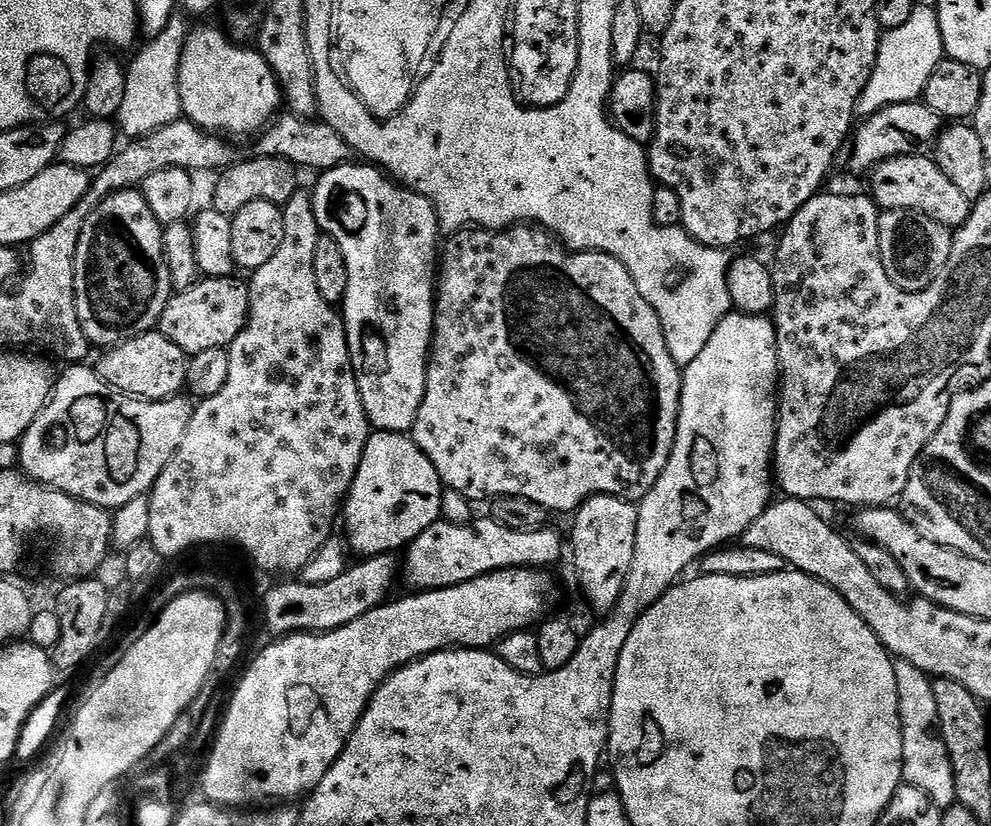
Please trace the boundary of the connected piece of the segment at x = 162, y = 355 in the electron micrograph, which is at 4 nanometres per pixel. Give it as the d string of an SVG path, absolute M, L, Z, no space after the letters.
M158 330L130 338L101 356L104 357L95 365L96 372L124 396L135 396L137 400L168 400L185 391L189 357Z

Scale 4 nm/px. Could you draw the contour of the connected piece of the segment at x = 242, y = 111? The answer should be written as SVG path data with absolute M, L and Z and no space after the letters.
M216 28L189 31L176 79L180 111L204 131L228 138L263 133L281 111L280 83L259 50L251 52L248 46L237 46L221 29L220 32Z

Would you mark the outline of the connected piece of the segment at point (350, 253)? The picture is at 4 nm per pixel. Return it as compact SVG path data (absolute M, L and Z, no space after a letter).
M352 162L342 168L335 168L323 173L316 184L316 192L311 193L314 214L318 218L318 226L323 235L334 238L338 246L342 246L342 258L346 258L348 285L346 298L342 305L344 329L348 335L348 349L354 366L354 374L358 382L358 390L362 394L362 406L368 415L369 425L381 432L411 433L414 422L418 418L418 406L422 406L422 398L426 394L426 370L428 369L428 354L432 350L432 331L436 328L436 290L438 287L438 248L436 243L442 240L440 223L436 217L434 206L422 194L411 192L393 182L381 169L369 166L364 162Z

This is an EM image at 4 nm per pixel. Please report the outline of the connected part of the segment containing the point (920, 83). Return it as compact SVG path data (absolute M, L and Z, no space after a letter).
M913 7L910 19L903 26L887 29L881 35L878 58L870 74L870 82L866 82L866 90L856 103L857 117L867 118L878 114L878 110L886 106L919 101L934 70L938 70L945 58L942 26L935 8Z

